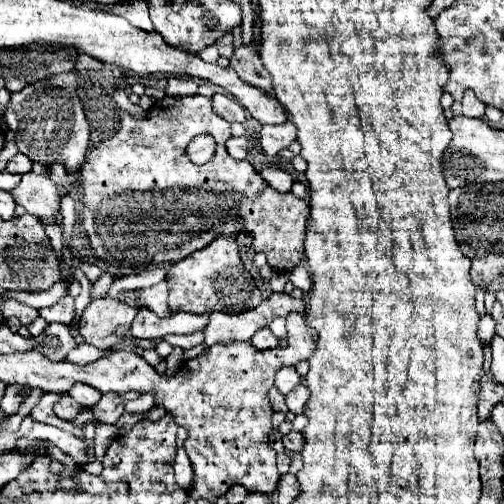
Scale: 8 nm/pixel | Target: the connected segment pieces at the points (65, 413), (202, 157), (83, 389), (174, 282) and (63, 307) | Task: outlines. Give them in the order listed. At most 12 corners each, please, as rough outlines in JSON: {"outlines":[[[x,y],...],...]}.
{"outlines":[[[58,401],[56,415],[60,419],[74,419],[76,407],[70,401]],[[198,135],[188,143],[192,163],[208,163],[216,143],[210,135]],[[74,385],[68,395],[82,407],[94,407],[102,393],[90,385]],[[236,235],[178,261],[166,277],[172,313],[238,313],[262,291]],[[66,297],[40,317],[48,323],[70,323],[74,319],[74,299]]]}

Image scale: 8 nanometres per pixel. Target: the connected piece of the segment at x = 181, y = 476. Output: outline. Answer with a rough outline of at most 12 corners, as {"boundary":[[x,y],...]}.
{"boundary":[[178,449],[174,473],[182,489],[192,485],[192,465],[184,449]]}

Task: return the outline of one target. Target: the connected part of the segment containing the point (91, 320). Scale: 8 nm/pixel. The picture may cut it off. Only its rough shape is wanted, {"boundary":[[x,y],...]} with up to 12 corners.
{"boundary":[[92,299],[78,321],[84,343],[118,347],[136,307]]}

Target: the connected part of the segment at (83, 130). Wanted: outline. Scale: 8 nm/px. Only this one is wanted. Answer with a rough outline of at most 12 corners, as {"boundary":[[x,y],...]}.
{"boundary":[[70,71],[12,93],[4,113],[24,155],[70,173],[90,125]]}

